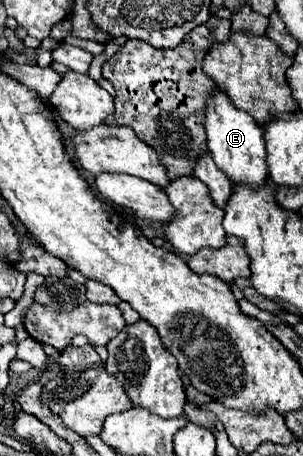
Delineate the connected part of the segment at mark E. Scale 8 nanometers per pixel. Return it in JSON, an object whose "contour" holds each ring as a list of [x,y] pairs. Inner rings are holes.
{"contour":[[[216,86],[212,96],[206,100],[204,108],[204,128],[206,128],[206,144],[214,156],[216,166],[228,174],[232,182],[260,186],[268,178],[266,168],[266,146],[264,146],[264,130],[262,126],[244,110],[236,108],[224,88]]]}

